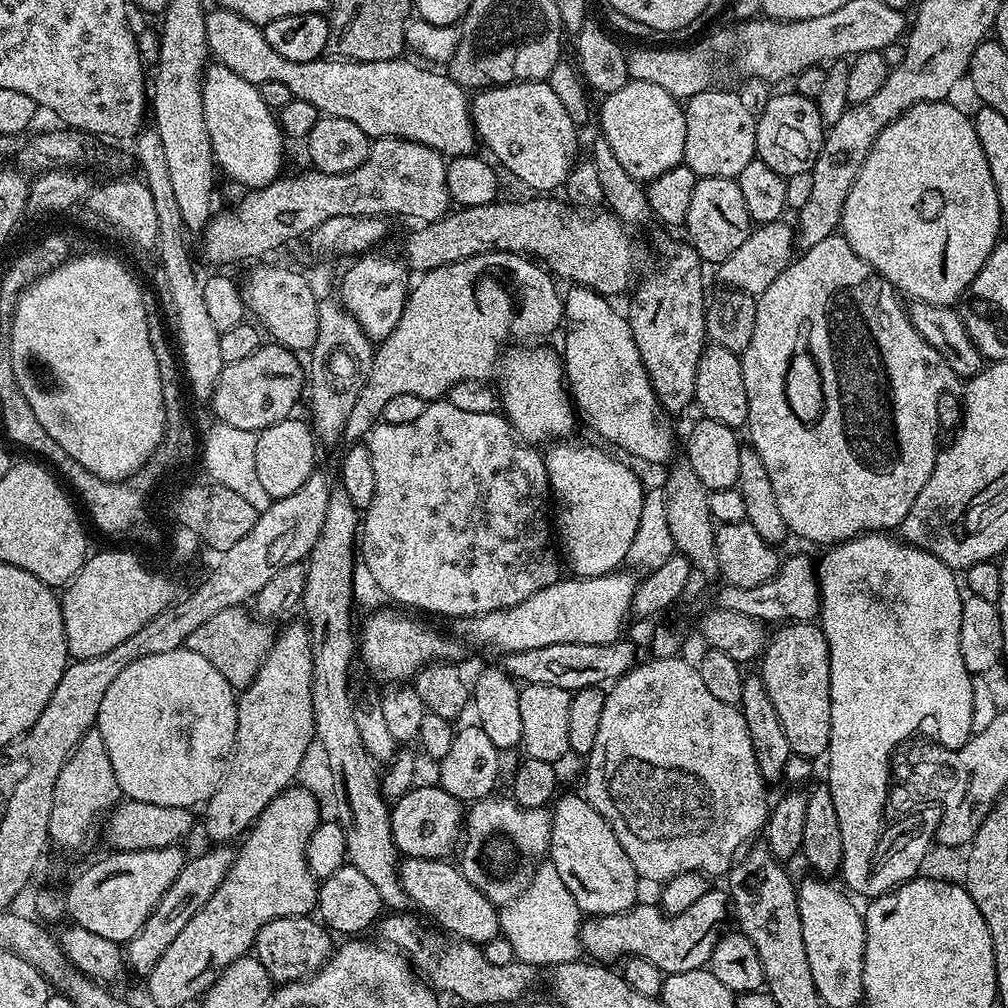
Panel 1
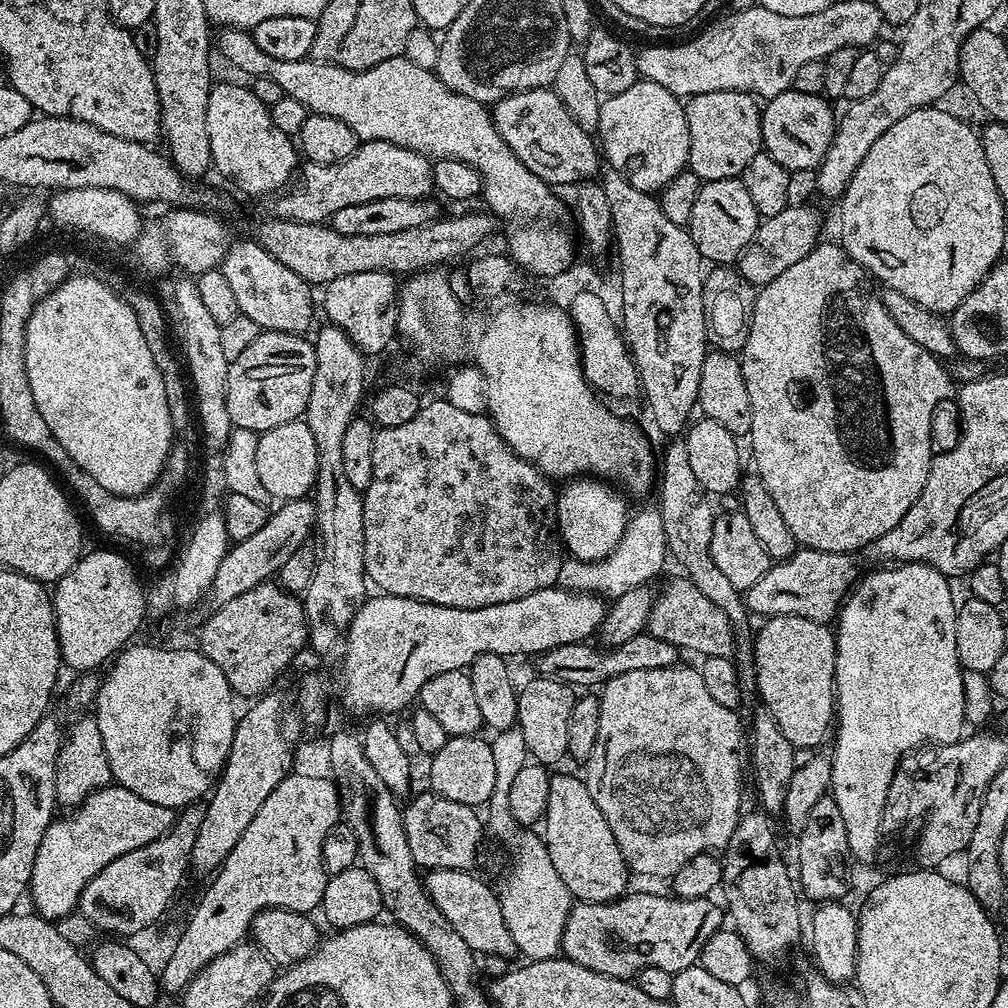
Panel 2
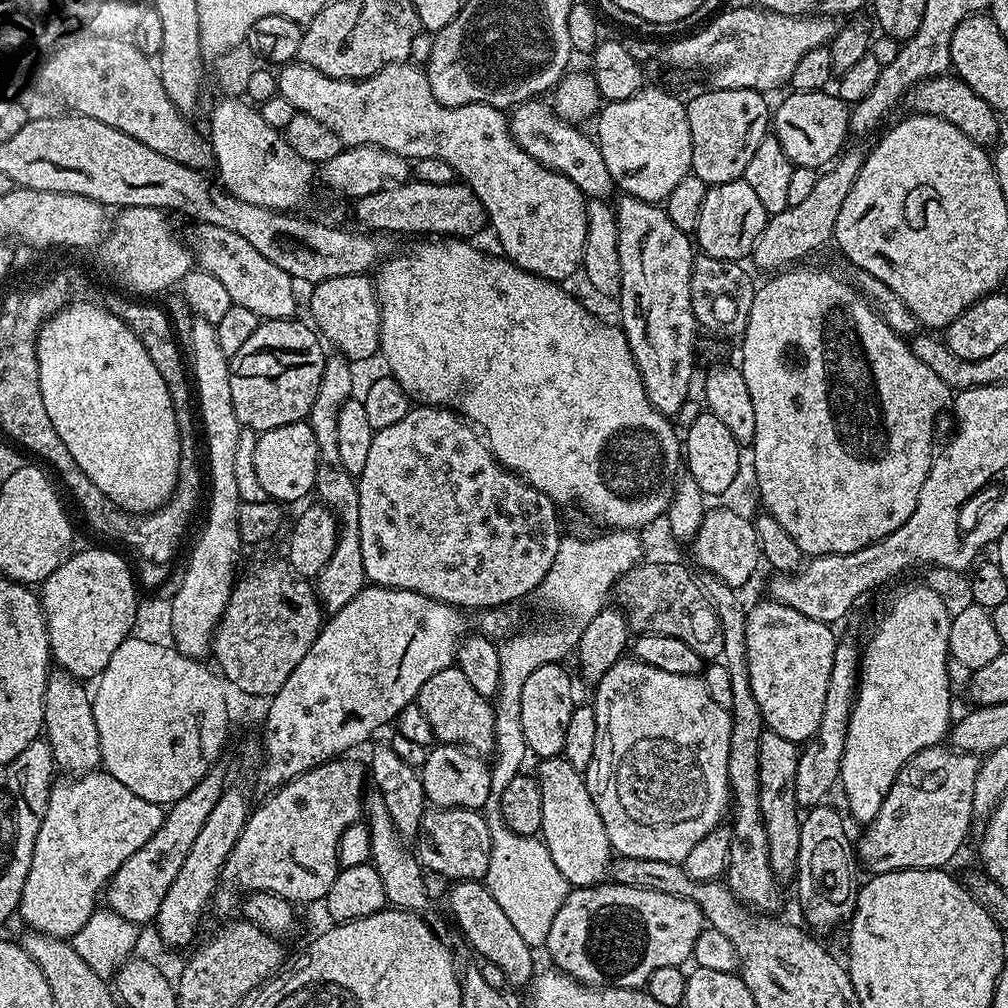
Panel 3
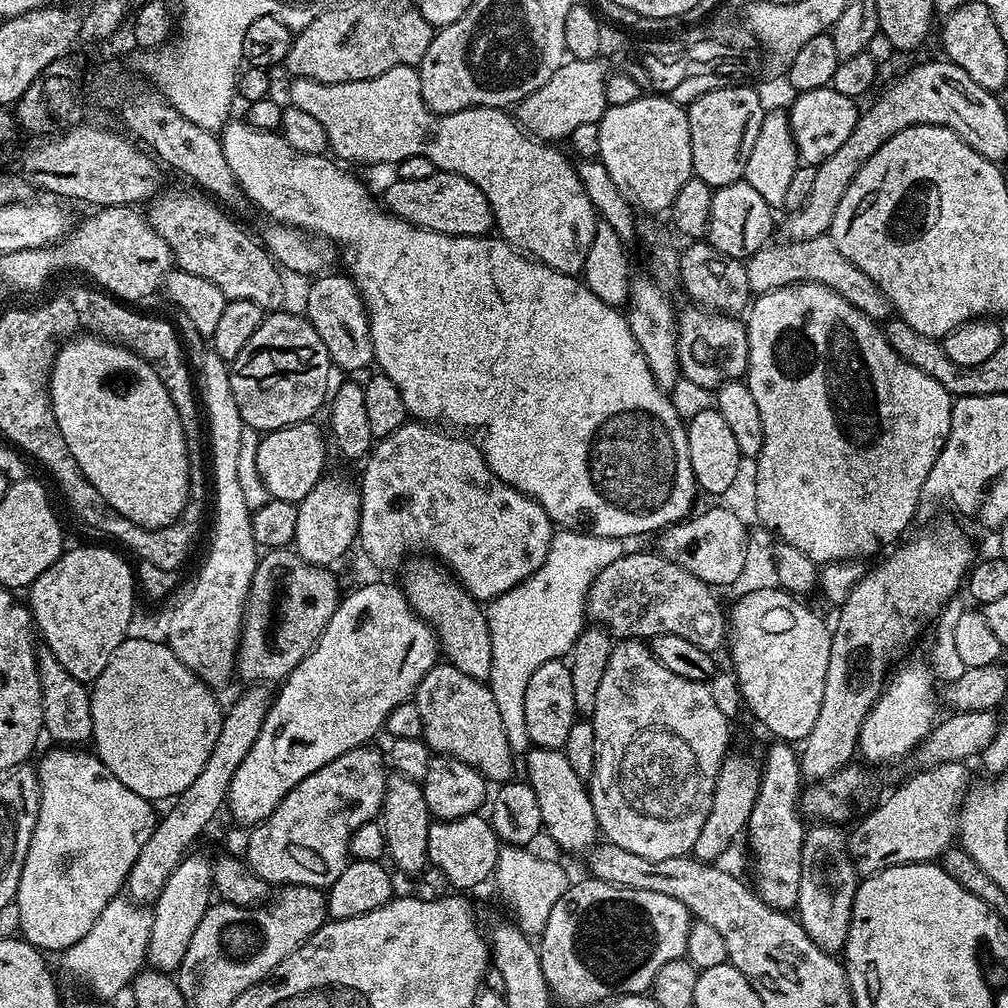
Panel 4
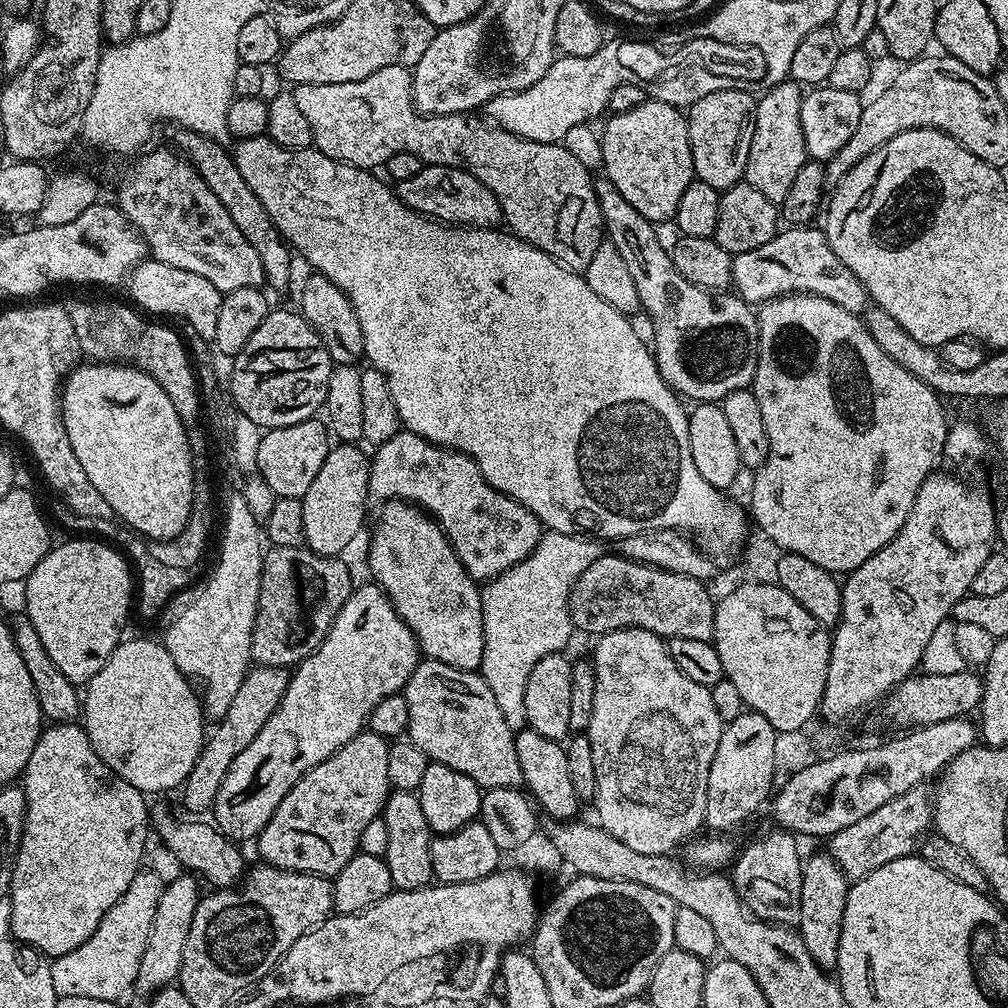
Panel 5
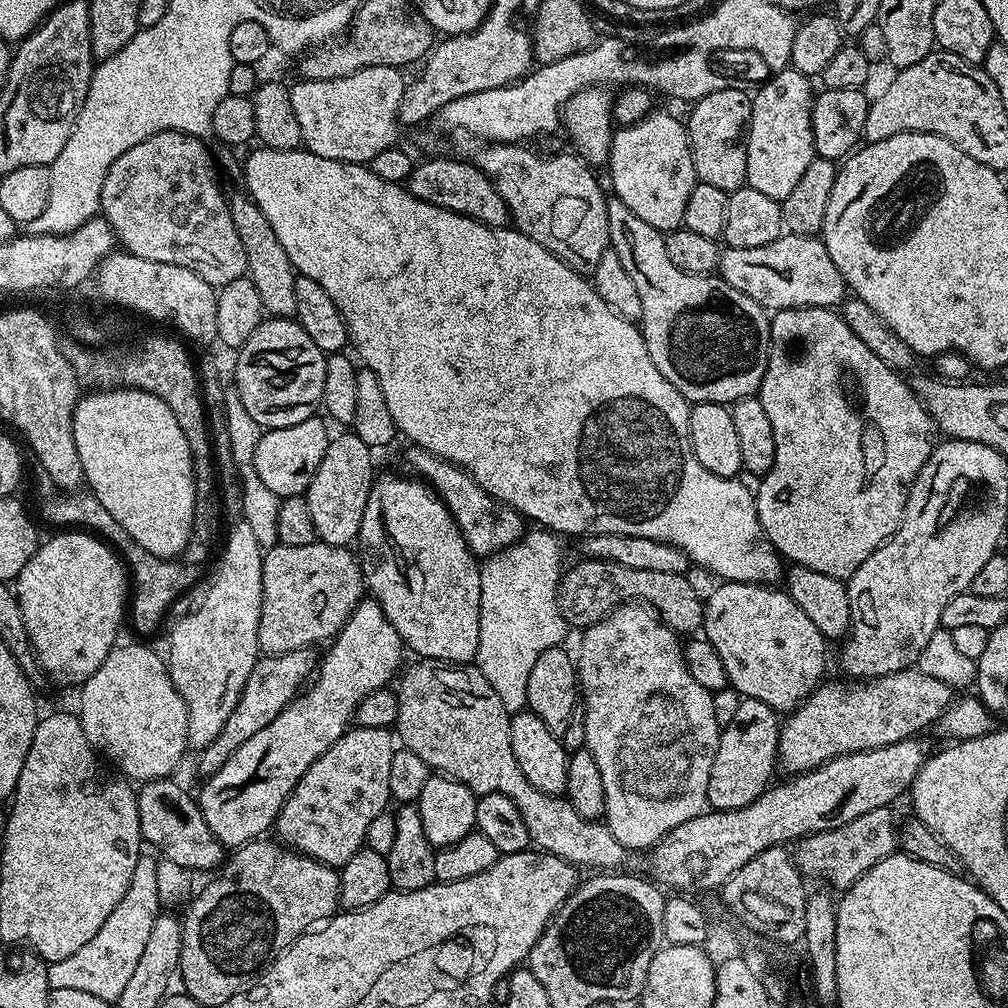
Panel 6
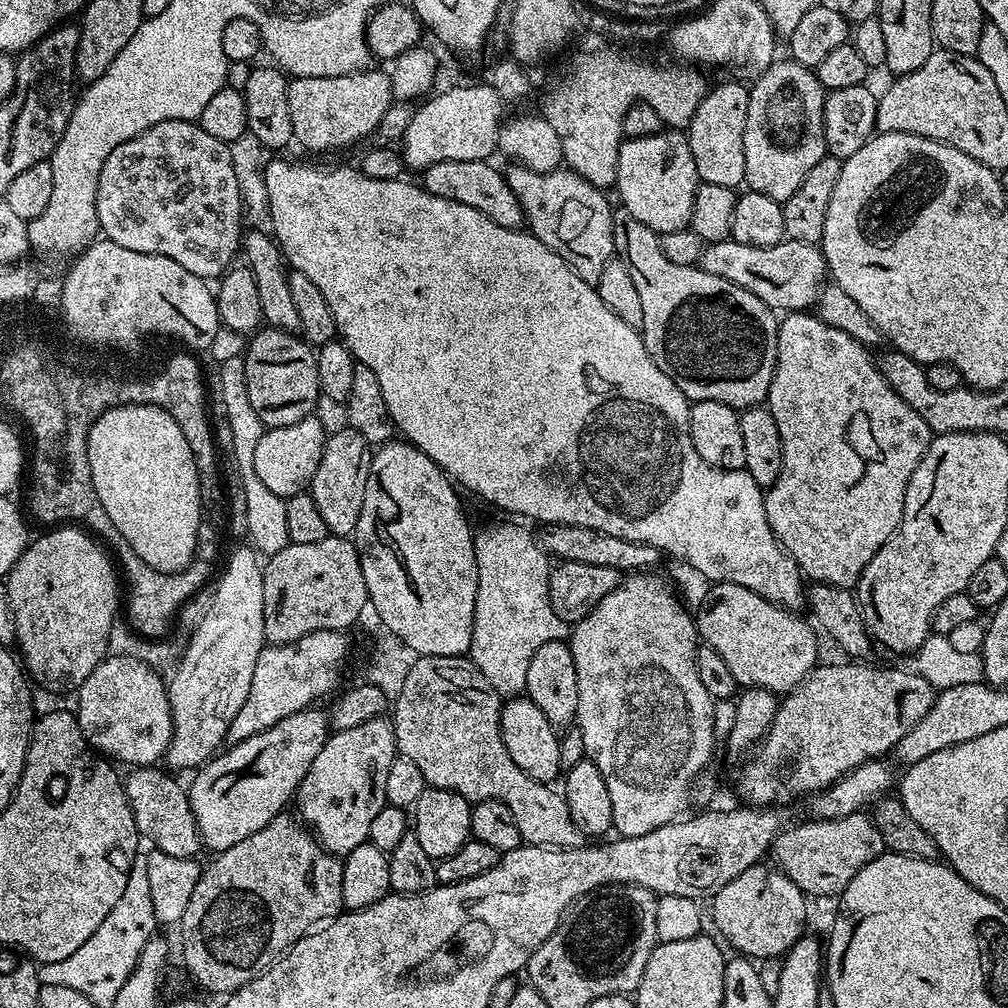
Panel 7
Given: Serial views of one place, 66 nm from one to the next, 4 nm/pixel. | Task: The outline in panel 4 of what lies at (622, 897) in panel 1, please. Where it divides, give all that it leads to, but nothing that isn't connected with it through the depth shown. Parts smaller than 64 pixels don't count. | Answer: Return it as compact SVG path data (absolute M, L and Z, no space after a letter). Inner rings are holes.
M532 746L523 760L524 768L528 771L526 782L534 790L534 798L538 798L538 810L542 810L543 831L546 836L548 832L549 838L564 852L585 853L598 838L589 785L578 778L578 774L574 774L570 762L566 762L564 753L559 748Z

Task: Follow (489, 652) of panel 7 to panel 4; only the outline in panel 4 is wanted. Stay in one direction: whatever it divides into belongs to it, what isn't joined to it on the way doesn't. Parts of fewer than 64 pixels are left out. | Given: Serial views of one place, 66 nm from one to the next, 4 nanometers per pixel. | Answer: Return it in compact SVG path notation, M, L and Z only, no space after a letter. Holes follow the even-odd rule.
M571 530L553 531L550 550L546 560L534 574L530 574L518 586L506 590L506 594L495 596L487 601L488 633L490 634L490 678L486 681L488 689L494 694L498 706L498 715L502 717L502 726L506 729L506 742L510 742L513 753L527 753L530 741L526 734L526 686L530 686L530 677L542 662L564 660L586 627L586 605L588 591L606 566L619 556L625 555L626 548L621 541L609 536L595 536L593 532L574 532Z

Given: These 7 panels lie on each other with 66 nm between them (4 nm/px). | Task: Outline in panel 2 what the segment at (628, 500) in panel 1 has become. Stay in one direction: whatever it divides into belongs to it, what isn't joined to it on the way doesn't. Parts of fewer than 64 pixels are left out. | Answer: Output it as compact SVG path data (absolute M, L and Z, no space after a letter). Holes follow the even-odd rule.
M572 478L569 479L561 488L564 489L559 489L556 497L556 527L563 547L566 549L567 555L578 560L607 560L609 554L619 546L622 534L626 530L626 526L628 525L628 521L630 519L630 511L628 512L627 506L624 505L624 503L626 503L625 497L621 495L621 493L613 487L613 485L595 478Z

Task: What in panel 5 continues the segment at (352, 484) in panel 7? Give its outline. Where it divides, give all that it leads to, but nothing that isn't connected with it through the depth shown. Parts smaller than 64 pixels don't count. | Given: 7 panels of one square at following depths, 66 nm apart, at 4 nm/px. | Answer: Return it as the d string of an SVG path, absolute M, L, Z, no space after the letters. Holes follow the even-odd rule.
M337 443L329 447L326 462L318 470L310 490L302 498L302 530L304 544L308 551L319 556L339 557L356 540L360 527L364 524L364 511L368 508L370 497L369 453L364 453L356 444Z

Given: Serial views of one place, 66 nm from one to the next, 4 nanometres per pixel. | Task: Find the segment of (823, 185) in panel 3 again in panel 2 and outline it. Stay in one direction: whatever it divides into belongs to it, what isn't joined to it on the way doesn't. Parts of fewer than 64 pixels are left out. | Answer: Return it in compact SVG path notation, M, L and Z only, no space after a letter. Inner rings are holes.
M811 203L794 204L782 210L782 214L763 217L760 227L756 229L754 238L738 261L738 270L746 278L746 282L763 286L774 282L778 274L790 270L794 262L802 262L806 254L816 247L820 236L820 212L812 208Z

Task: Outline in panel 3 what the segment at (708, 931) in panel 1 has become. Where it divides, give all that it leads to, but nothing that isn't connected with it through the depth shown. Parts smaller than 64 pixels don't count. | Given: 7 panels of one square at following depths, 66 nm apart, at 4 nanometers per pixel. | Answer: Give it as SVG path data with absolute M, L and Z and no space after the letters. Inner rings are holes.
M605 882L595 888L572 888L569 891L550 925L546 950L553 960L549 961L580 984L589 984L591 988L643 989L654 970L662 970L662 966L678 968L687 965L692 960L694 942L698 942L698 934L702 934L705 927L704 912L685 896Z

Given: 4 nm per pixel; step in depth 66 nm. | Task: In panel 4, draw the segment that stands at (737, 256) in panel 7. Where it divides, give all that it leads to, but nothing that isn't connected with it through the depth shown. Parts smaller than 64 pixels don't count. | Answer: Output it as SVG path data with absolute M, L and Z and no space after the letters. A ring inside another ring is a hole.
M831 235L776 243L759 248L753 256L748 257L744 265L748 286L753 293L769 292L791 284L825 284L830 290L842 294L842 298L846 298L850 306L862 310L862 314L866 314L871 320L883 322L893 315L891 302L886 294L882 294L874 278L870 278L870 274L862 274L862 270L858 270L858 266L854 266L854 262L850 262L850 258L842 254L842 250L834 246Z

